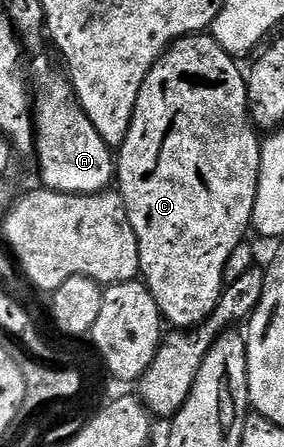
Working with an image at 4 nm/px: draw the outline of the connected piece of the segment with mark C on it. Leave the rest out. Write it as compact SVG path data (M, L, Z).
M198 33L195 35L186 35L185 38L177 40L169 46L169 50L162 54L158 59L157 64L151 69L151 73L147 73L147 77L143 81L143 85L139 89L139 97L135 101L135 113L131 117L131 129L127 129L127 137L123 141L123 145L119 149L119 154L116 156L116 176L115 183L119 188L121 200L125 202L127 209L127 217L131 221L131 229L135 229L135 237L139 241L139 261L141 262L140 278L143 280L145 288L151 293L151 297L155 297L155 305L159 305L161 310L161 318L166 324L170 323L170 328L173 329L192 329L198 327L199 324L205 322L206 319L212 315L217 307L217 302L221 299L221 293L226 286L225 281L225 266L227 265L227 257L231 257L231 253L239 244L246 242L247 236L250 234L252 228L252 210L255 209L256 189L259 185L260 179L260 157L262 140L257 137L255 124L249 113L249 88L247 86L246 76L243 71L237 68L238 60L234 56L229 55L217 42L214 41L212 34Z

